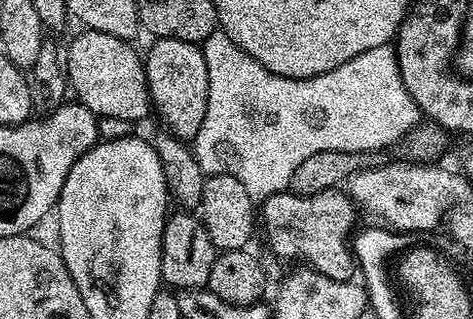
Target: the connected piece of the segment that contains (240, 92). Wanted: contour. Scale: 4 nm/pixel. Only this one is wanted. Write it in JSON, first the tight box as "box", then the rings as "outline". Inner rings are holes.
{"box":[193,28,421,204],"outline":[[[218,28],[201,43],[201,49],[205,56],[205,69],[209,71],[209,104],[205,112],[205,120],[193,140],[197,164],[201,164],[203,173],[210,176],[220,173],[226,167],[223,165],[231,158],[230,173],[235,174],[237,180],[241,180],[241,184],[245,184],[245,192],[249,192],[249,196],[257,204],[262,204],[269,196],[284,193],[291,185],[291,177],[294,170],[307,157],[314,156],[317,152],[353,152],[354,154],[370,155],[372,153],[371,150],[383,150],[386,146],[393,145],[398,138],[399,141],[406,139],[407,133],[415,126],[420,125],[421,115],[419,108],[416,106],[413,96],[409,96],[409,92],[401,78],[401,68],[397,64],[394,45],[388,44],[377,48],[369,48],[369,52],[361,52],[361,56],[353,56],[353,60],[333,68],[333,72],[325,72],[312,78],[286,78],[269,72],[269,68],[257,64],[257,60],[253,60],[253,56],[249,56],[249,52],[237,48],[237,44],[233,44],[233,40],[229,40],[229,36]]]}

